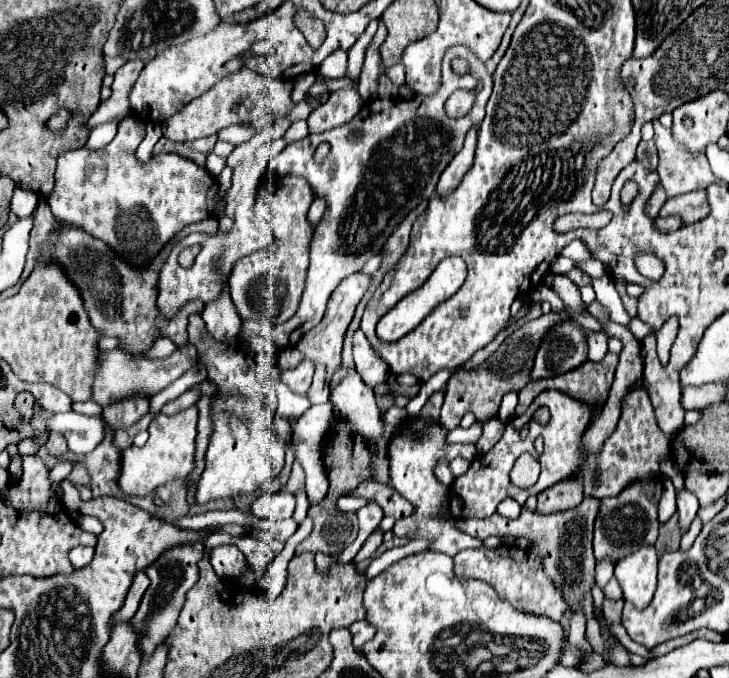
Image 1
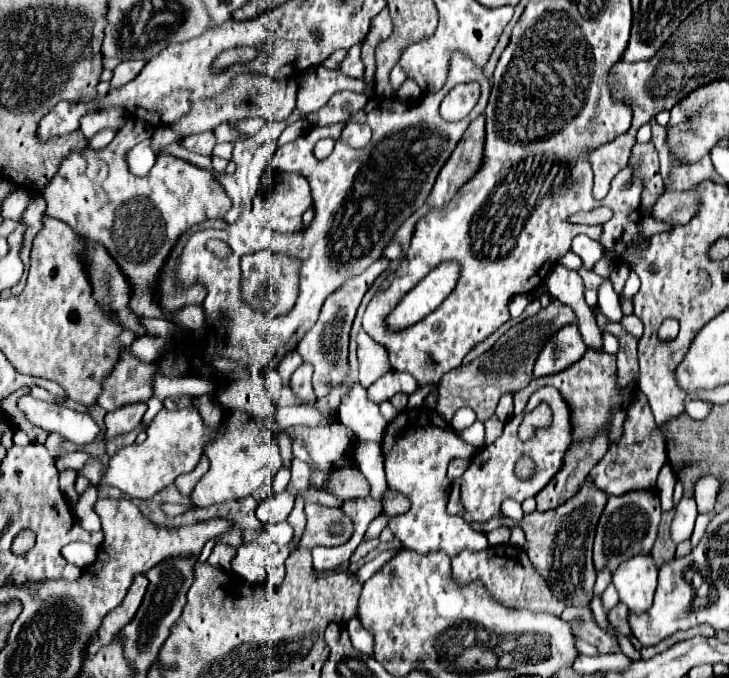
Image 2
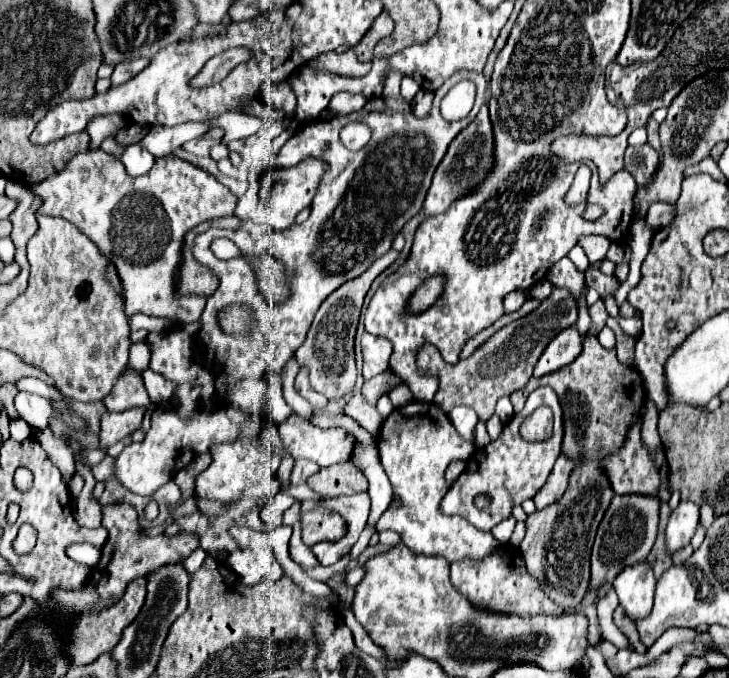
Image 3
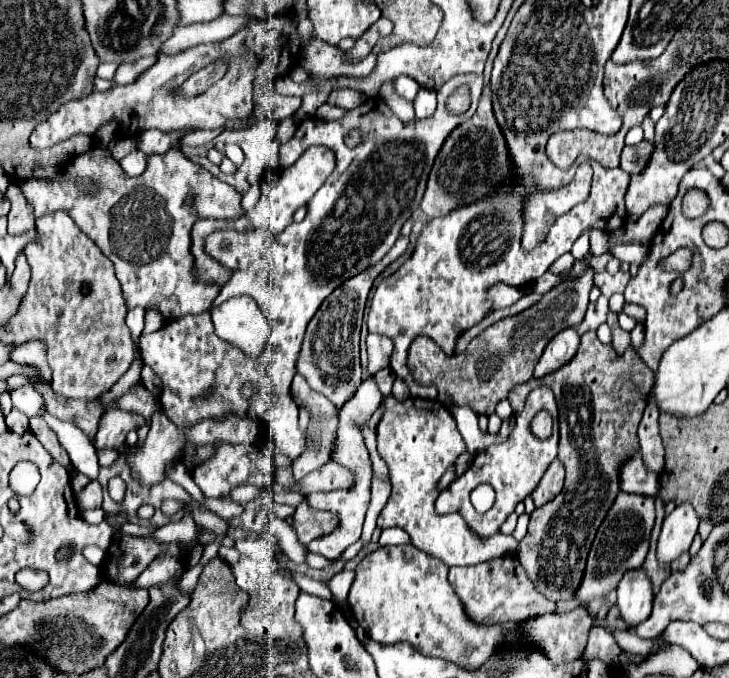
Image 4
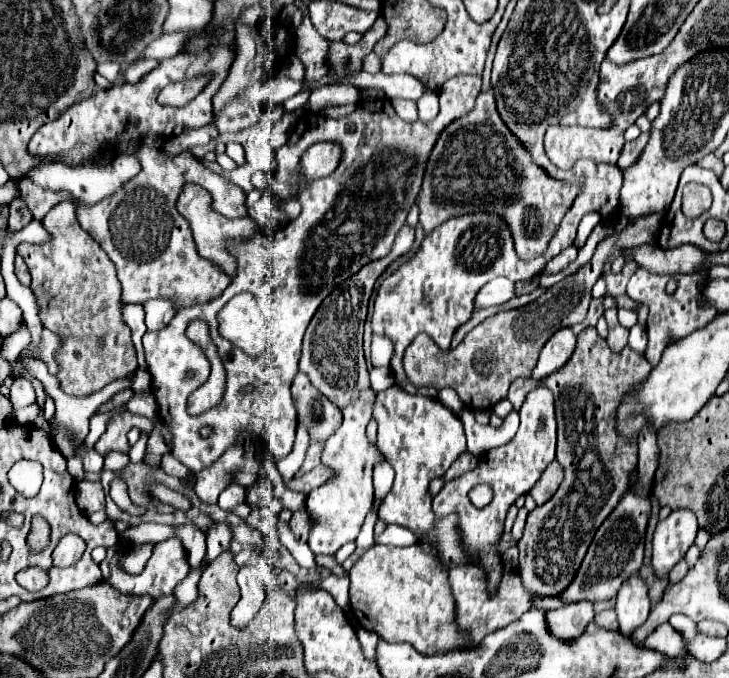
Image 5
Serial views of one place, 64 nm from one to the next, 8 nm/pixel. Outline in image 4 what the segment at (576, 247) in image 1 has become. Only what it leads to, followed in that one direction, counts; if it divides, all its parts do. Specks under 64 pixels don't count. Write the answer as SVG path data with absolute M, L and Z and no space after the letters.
M600 230L590 232L590 254L592 256L602 256L608 252L608 234Z

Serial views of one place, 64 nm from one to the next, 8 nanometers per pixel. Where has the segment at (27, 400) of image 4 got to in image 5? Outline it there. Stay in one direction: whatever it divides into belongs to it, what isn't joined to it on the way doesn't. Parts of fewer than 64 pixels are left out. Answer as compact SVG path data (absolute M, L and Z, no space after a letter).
M16 378L12 388L10 388L10 400L12 400L12 406L14 408L24 408L24 406L30 406L36 402L36 394L34 394L34 388L30 384L30 380L26 378Z

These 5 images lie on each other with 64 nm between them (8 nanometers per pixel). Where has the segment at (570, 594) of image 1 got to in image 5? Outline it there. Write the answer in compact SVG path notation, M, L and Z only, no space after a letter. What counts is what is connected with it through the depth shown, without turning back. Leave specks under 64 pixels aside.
M584 328L564 368L538 382L534 378L518 378L512 382L508 400L516 412L530 390L538 386L552 390L558 418L556 460L562 460L564 468L562 486L546 504L530 512L524 536L518 542L520 578L534 594L554 598L572 584L596 530L628 490L628 478L638 462L638 444L618 434L616 414L626 392L638 388L648 378L650 370L652 366L648 360L630 346L616 354L608 348L606 340L598 336L596 328Z

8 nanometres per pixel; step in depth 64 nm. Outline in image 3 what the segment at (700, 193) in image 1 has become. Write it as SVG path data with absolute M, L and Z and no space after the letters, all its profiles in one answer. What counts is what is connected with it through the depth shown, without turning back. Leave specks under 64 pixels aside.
M654 202L650 208L648 208L648 214L646 214L646 222L658 230L662 226L668 226L676 216L676 206L672 204L666 204L666 202Z

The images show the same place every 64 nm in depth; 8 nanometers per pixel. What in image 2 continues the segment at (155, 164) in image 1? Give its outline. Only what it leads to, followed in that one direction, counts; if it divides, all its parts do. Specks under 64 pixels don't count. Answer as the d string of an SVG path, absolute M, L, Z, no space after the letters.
M129 118L104 150L84 148L80 152L70 152L62 160L60 170L56 172L52 182L42 190L42 196L48 204L48 216L66 222L80 236L104 244L104 248L110 252L110 256L118 262L118 266L126 272L128 280L132 282L132 310L146 318L160 318L160 308L154 296L154 284L170 248L176 244L180 234L186 232L186 228L208 218L222 218L230 210L230 200L212 172L202 170L170 154L158 154L152 170L146 176L134 176L128 170L126 154L136 144L149 139L152 134L151 125L136 118Z

